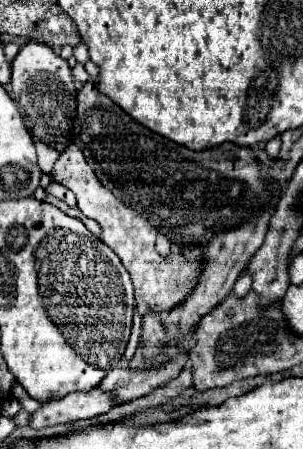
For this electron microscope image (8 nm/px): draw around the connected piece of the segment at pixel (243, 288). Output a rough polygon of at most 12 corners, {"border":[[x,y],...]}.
{"border":[[241,275],[233,287],[235,297],[247,297],[251,275]]}

